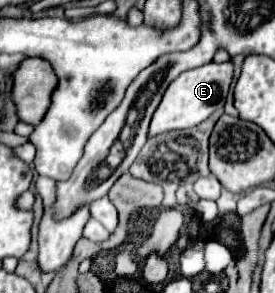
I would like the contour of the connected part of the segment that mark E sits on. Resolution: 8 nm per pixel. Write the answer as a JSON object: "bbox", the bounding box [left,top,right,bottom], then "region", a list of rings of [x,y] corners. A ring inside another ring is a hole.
{"bbox":[150,61,234,135],"region":[[[232,61],[226,63],[206,63],[196,69],[180,73],[166,89],[162,103],[158,105],[152,123],[150,123],[150,135],[158,135],[172,129],[190,129],[202,123],[206,117],[210,117],[216,109],[224,107],[230,83],[234,79],[234,65]]]}

